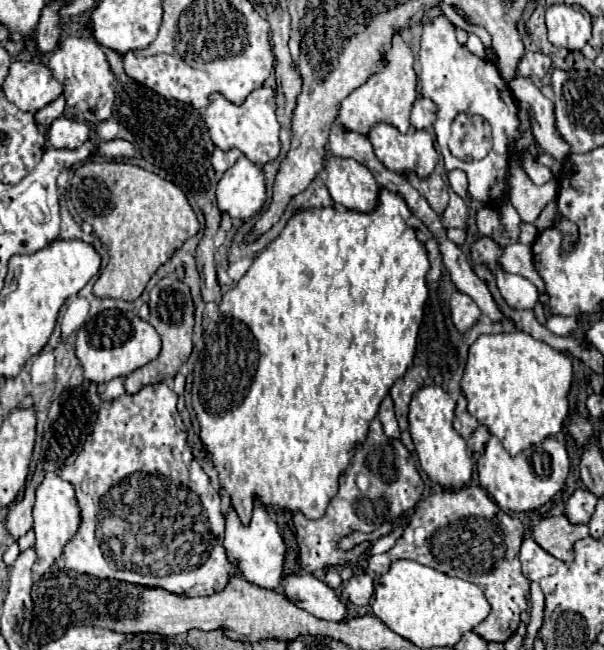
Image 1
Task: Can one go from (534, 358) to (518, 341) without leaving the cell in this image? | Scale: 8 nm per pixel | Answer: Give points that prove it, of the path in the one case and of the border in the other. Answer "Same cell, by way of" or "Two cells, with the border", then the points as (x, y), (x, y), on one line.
Same cell, by way of (529, 347)

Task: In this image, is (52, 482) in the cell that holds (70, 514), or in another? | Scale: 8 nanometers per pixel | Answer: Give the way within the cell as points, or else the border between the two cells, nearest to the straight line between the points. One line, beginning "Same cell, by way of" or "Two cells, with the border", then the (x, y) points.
Same cell, by way of (59, 500)

